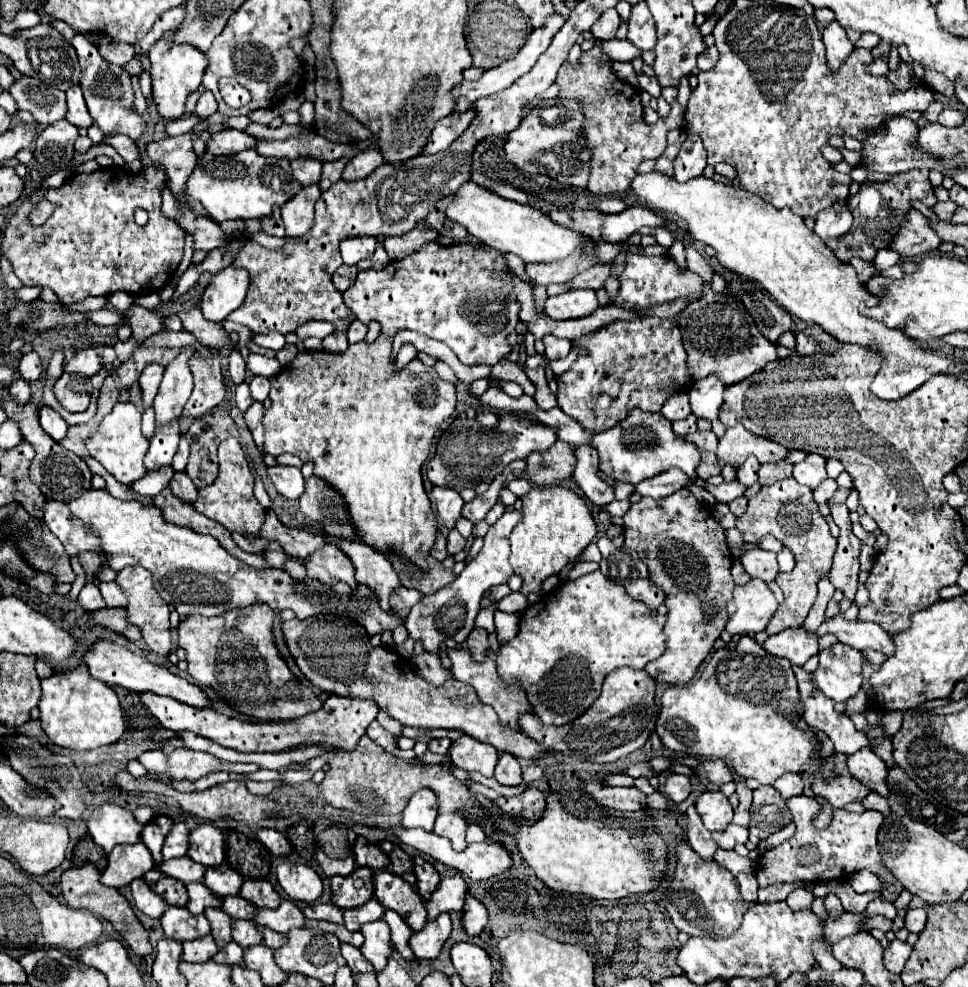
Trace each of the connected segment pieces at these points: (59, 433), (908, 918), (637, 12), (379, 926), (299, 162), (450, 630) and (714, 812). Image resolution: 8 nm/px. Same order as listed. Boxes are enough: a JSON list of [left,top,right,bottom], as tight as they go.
[[39,405,69,441],[905,909,927,933],[627,1,655,49],[361,919,393,971],[293,159,321,187],[405,511,521,653],[695,791,733,831]]

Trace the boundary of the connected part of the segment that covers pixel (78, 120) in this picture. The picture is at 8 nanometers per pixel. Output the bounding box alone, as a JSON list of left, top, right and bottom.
[65,85,93,129]

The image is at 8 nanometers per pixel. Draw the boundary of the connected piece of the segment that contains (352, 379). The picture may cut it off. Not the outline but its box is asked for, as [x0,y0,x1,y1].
[263,334,455,567]

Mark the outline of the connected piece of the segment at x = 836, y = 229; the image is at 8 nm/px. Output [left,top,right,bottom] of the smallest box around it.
[815,203,853,241]

